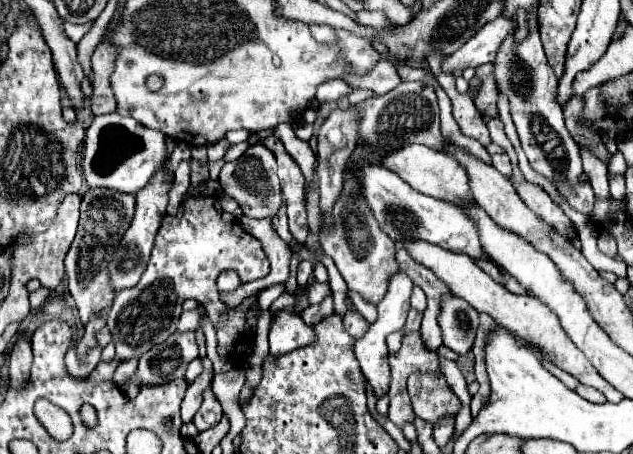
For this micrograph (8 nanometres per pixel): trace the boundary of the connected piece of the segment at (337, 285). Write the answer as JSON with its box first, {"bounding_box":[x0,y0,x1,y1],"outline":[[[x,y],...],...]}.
{"bounding_box":[321,255,348,316],"outline":[[[324,255],[321,259],[322,264],[326,267],[329,276],[329,286],[332,291],[334,300],[335,312],[340,313],[342,316],[348,311],[345,304],[345,298],[347,296],[347,285],[338,271],[334,261],[327,255]]]}

